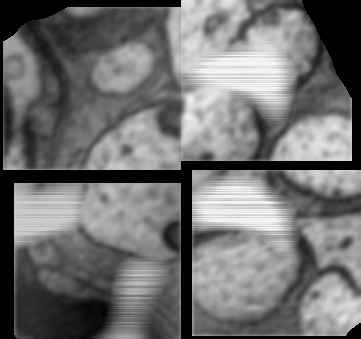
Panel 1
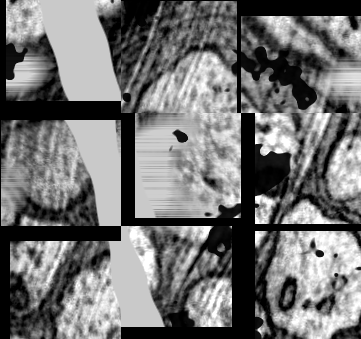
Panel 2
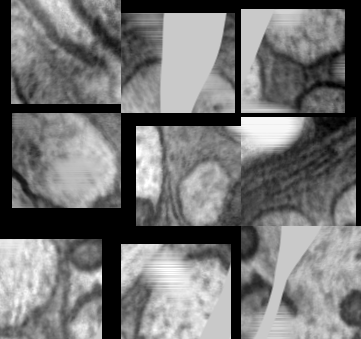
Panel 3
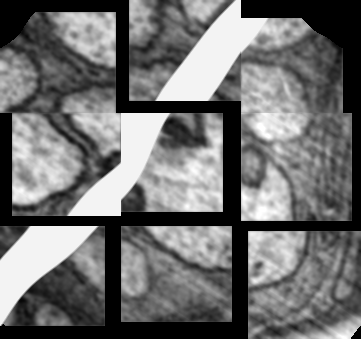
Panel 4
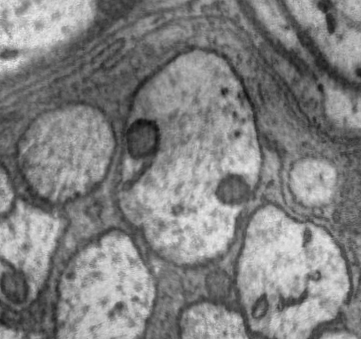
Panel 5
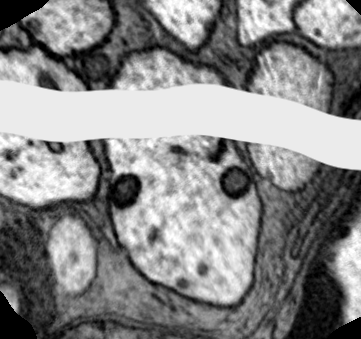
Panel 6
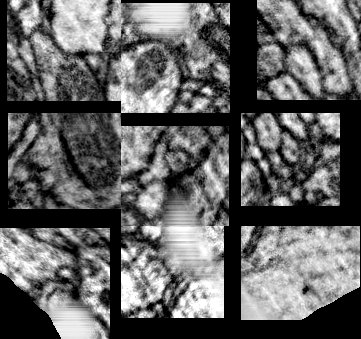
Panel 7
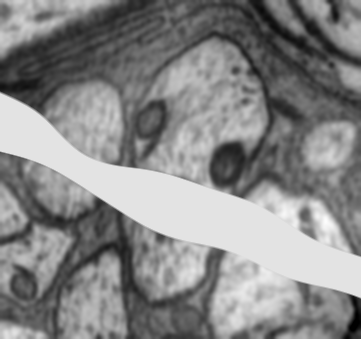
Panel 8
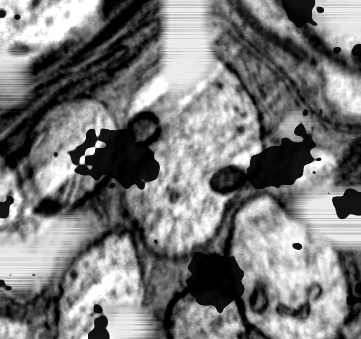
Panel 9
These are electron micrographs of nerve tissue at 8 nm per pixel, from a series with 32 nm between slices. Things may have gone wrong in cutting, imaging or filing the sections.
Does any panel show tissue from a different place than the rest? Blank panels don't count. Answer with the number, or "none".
7

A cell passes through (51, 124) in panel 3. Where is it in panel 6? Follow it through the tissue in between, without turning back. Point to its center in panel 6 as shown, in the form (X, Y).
(18, 166)

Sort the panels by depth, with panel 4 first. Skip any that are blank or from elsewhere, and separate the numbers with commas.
4, 3, 1, 6, 2, 9, 5, 8

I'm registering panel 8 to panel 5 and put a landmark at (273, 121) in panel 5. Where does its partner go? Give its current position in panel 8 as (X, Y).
(286, 91)

